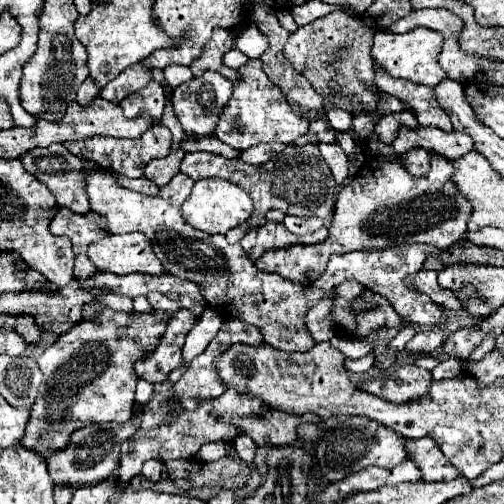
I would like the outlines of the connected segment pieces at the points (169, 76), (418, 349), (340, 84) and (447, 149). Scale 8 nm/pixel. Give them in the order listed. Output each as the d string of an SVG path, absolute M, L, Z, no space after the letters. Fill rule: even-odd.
M169 64L167 68L163 68L163 74L165 74L165 82L169 88L175 88L193 78L191 70L187 66L179 66L179 64Z
M433 328L433 330L425 330L425 332L421 330L413 336L411 342L407 342L405 352L409 352L409 354L435 352L443 344L443 338L445 338L445 332L441 328Z
M331 12L305 26L299 26L289 36L283 54L289 58L295 70L307 78L315 92L323 94L325 110L333 106L351 114L355 114L355 110L375 110L375 106L379 106L379 94L373 90L375 72L369 56L373 34L373 28L363 26L345 12Z
M419 126L417 130L401 128L397 140L391 146L393 146L393 152L399 156L407 154L415 146L421 146L421 148L433 150L449 160L461 158L463 154L473 150L473 142L467 134L459 134L459 132L445 134L439 128L423 128L423 126Z

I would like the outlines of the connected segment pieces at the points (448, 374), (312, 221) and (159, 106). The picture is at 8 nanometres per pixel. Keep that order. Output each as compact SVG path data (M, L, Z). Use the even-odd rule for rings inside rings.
M447 358L443 362L439 362L435 368L433 368L433 378L435 380L441 380L441 378L455 378L461 374L461 362L455 360L455 358Z
M285 216L283 220L285 228L297 236L303 236L303 234L311 234L311 232L317 232L325 220L323 218L291 218L291 216Z
M149 82L139 92L129 94L119 102L125 118L137 118L143 114L149 114L153 122L157 124L161 120L161 114L165 110L165 92L159 82Z

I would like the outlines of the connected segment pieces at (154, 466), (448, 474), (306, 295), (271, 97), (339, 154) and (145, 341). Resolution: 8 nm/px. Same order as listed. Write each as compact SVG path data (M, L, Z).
M147 460L143 464L141 474L145 478L149 478L149 480L159 480L161 478L161 470L163 470L163 462L159 462L159 460Z
M403 438L407 442L407 460L415 462L423 472L423 482L449 482L457 478L455 466L447 462L439 446L431 438Z
M83 160L83 170L81 170L83 178L85 178L85 192L89 196L89 204L91 210L101 214L103 218L107 218L109 230L113 234L125 234L125 232L143 232L155 246L157 258L161 260L163 268L167 274L177 276L177 278L187 278L191 282L195 282L197 286L203 286L203 296L207 300L207 304L211 304L213 308L217 308L223 316L233 316L239 318L247 324L253 324L259 328L259 332L263 334L263 340L279 350L291 350L291 352L305 352L311 350L311 346L315 346L311 334L305 328L305 312L309 306L315 306L317 300L321 300L325 294L321 290L305 290L299 284L293 284L285 278L281 278L279 274L269 274L269 272L261 272L249 258L247 252L239 246L239 244L229 244L225 240L223 234L205 234L199 232L195 228L191 228L187 222L183 222L181 216L181 204L187 200L187 196L191 194L193 188L193 180L187 178L185 174L175 174L175 178L171 178L171 182L167 182L167 186L163 186L159 190L159 194L155 196L145 196L133 190L127 190L123 186L119 186L115 174L107 168L101 168L89 160Z
M251 60L239 68L241 82L233 88L233 96L219 116L215 136L235 150L247 150L263 142L283 142L293 144L299 136L309 130L309 120L295 116L287 104L285 94L275 86L261 68L259 60Z
M319 144L321 156L325 158L333 178L337 184L341 184L347 178L347 154L339 144Z
M153 292L151 294L151 306L155 308L155 314L143 314L143 320L137 320L137 314L121 314L113 310L103 310L95 322L79 322L75 330L69 330L63 340L57 340L53 346L49 346L39 358L37 364L43 372L43 382L39 386L39 394L35 404L31 406L31 420L27 424L25 438L21 440L21 446L35 448L43 458L47 458L49 450L59 450L67 446L67 440L71 436L71 430L83 428L91 422L127 422L131 418L131 406L135 396L135 384L137 376L133 372L133 362L141 356L149 354L155 344L159 342L159 336L165 332L167 318L181 308L177 300L169 300L167 296Z

